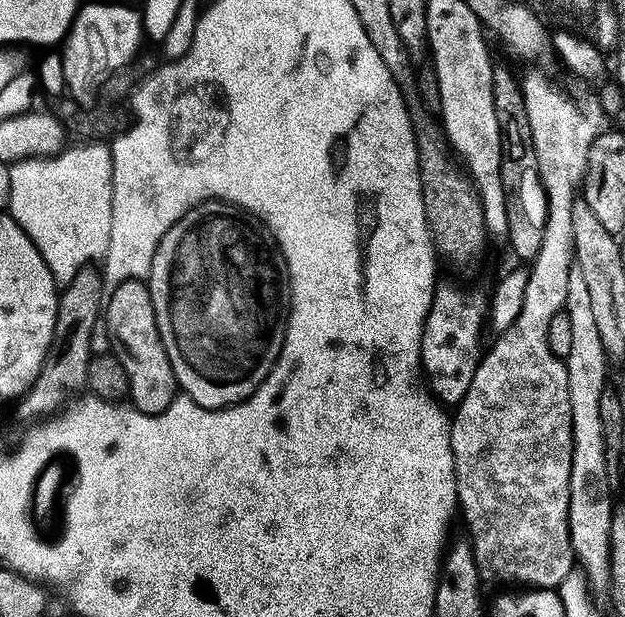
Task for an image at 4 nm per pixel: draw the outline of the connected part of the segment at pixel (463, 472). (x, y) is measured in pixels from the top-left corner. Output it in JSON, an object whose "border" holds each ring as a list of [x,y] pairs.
{"border":[[[535,69],[521,77],[525,115],[529,115],[529,131],[533,131],[533,151],[537,151],[537,167],[547,192],[547,222],[541,251],[530,262],[524,306],[517,319],[494,338],[491,350],[482,354],[473,383],[465,391],[465,399],[450,418],[451,450],[455,464],[455,496],[457,509],[467,524],[466,536],[479,568],[480,578],[504,581],[507,587],[555,589],[576,566],[571,551],[569,529],[570,467],[573,460],[573,416],[569,405],[569,375],[564,358],[553,355],[549,347],[549,323],[553,315],[564,312],[569,271],[575,259],[573,243],[573,203],[587,174],[589,147],[597,128],[542,73]]]}

